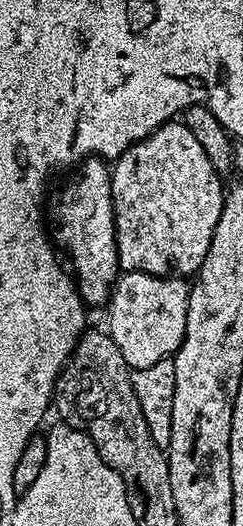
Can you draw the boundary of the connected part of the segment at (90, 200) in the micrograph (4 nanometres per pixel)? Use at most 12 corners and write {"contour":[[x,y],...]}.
{"contour":[[88,157],[49,205],[79,296],[106,306],[121,273],[111,170]]}

